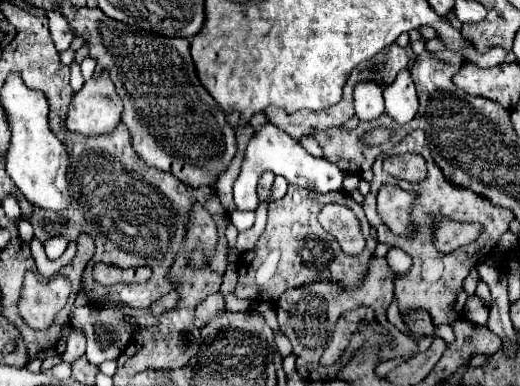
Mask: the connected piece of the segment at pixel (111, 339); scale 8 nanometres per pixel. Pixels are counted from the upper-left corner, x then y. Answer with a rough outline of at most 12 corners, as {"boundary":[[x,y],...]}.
{"boundary":[[80,307],[87,360],[100,365],[130,345],[136,329],[116,309]]}

